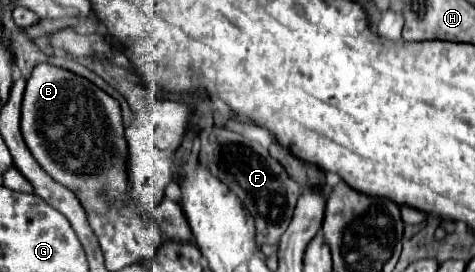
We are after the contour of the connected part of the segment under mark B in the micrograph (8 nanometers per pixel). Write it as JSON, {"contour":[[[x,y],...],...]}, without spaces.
{"contour":[[[37,65],[31,73],[23,107],[21,133],[35,161],[61,185],[77,191],[89,211],[123,207],[127,199],[127,141],[123,137],[119,103],[75,73]]]}

